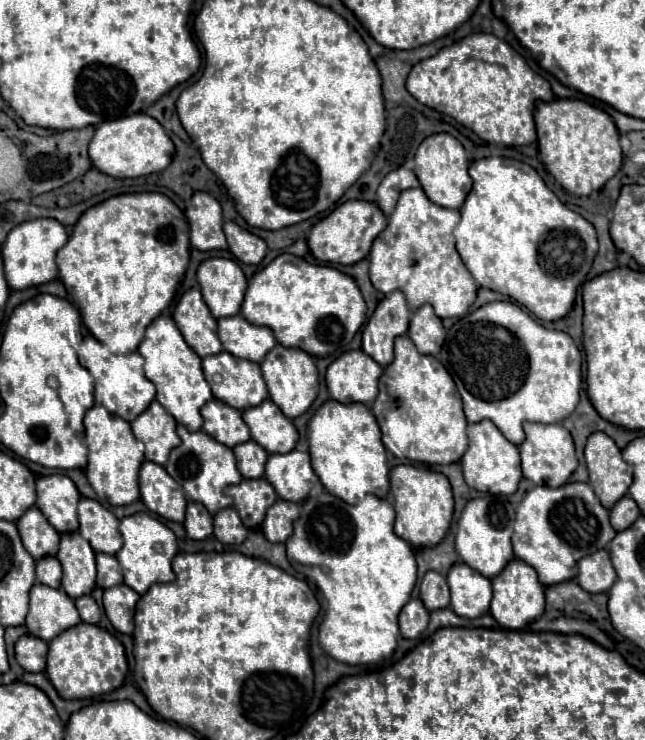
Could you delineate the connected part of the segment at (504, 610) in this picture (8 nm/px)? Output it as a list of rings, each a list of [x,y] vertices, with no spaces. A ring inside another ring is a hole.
[[[514,558],[506,564],[502,574],[492,578],[494,596],[490,602],[490,614],[496,618],[496,622],[506,630],[524,630],[530,626],[530,622],[538,620],[544,612],[544,586],[538,580],[538,574],[532,566],[526,562]]]

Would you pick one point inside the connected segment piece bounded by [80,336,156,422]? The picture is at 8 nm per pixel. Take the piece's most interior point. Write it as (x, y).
(120, 384)

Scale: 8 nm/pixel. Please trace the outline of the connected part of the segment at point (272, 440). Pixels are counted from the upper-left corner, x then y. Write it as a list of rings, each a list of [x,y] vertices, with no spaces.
[[[270,398],[258,406],[246,408],[242,418],[250,428],[252,440],[256,440],[268,454],[286,454],[296,446],[298,430]]]

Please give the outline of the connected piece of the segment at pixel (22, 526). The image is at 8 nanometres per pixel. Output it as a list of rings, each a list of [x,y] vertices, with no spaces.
[[[32,506],[22,514],[22,518],[16,522],[24,548],[38,560],[44,556],[56,556],[60,534],[50,526],[50,522],[44,518],[44,514]]]

